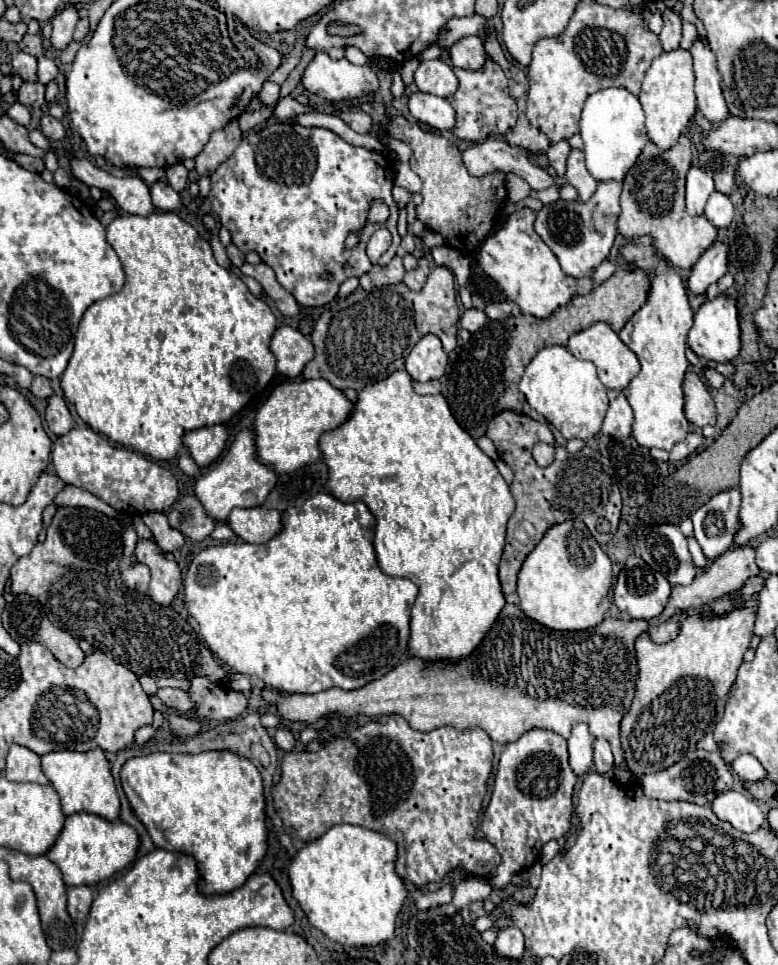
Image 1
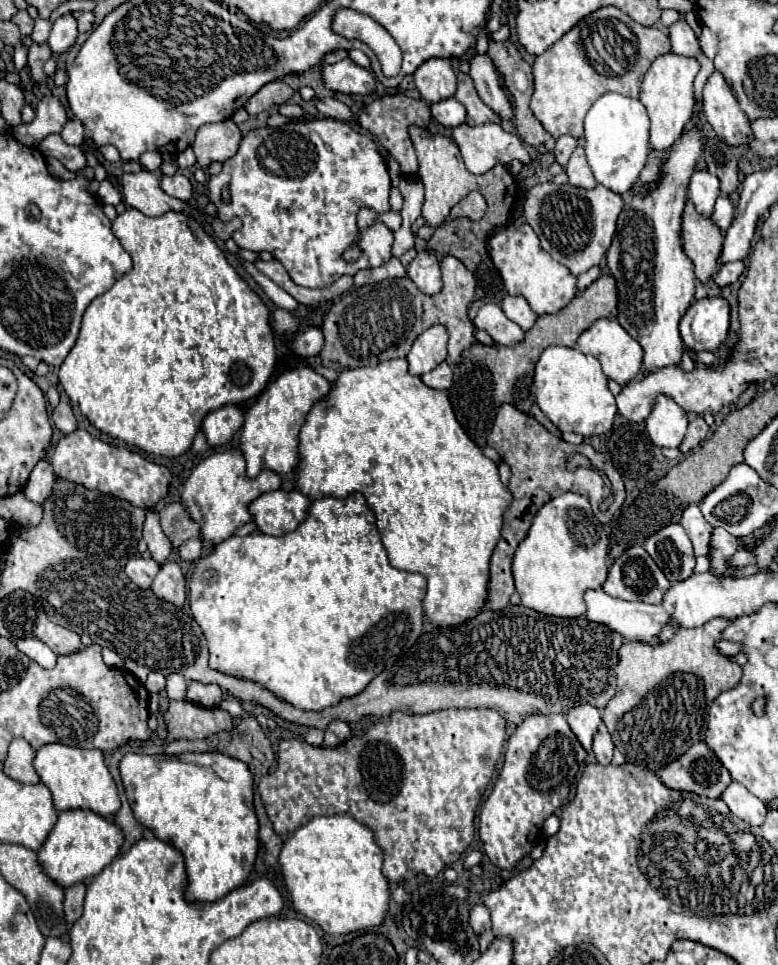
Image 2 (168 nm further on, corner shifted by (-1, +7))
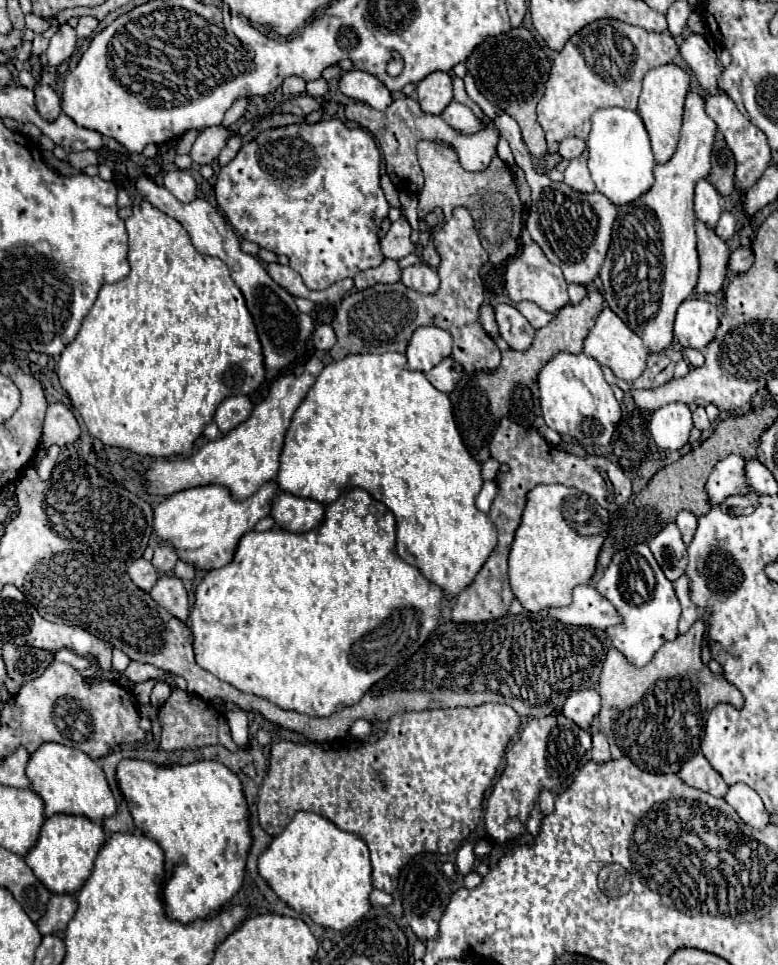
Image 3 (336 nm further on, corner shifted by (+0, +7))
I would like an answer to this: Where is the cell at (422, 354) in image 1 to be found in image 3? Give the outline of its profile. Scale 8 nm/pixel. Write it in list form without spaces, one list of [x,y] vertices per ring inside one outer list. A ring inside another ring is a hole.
[[[417,327],[409,347],[407,347],[407,361],[411,371],[429,373],[441,359],[451,355],[451,333],[439,327]]]

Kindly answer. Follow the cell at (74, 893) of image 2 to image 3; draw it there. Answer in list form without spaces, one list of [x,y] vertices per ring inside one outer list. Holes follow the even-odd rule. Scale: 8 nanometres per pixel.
[[[51,895],[51,903],[47,903],[47,915],[37,923],[41,935],[53,935],[65,931],[69,919],[77,911],[77,901],[71,895]]]

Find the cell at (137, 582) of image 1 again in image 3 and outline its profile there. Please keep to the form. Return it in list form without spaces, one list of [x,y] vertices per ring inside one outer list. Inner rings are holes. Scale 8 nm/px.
[[[143,557],[141,559],[137,559],[131,567],[129,567],[129,577],[131,577],[131,581],[139,587],[139,589],[143,589],[143,591],[151,591],[151,587],[155,585],[155,581],[157,581],[157,571],[155,571],[155,567],[149,563],[149,561],[145,561]]]

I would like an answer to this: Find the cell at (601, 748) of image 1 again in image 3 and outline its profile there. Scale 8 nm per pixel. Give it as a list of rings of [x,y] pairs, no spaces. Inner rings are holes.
[[[593,731],[593,733],[591,733],[591,737],[593,737],[593,761],[595,761],[595,763],[611,761],[609,743],[607,743],[605,735],[603,735],[603,733],[599,733],[599,731]]]

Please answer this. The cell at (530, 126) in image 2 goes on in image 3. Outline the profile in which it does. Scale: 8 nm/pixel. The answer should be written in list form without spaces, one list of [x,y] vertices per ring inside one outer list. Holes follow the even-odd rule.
[[[521,25],[511,27],[507,33],[487,37],[479,47],[475,47],[475,51],[469,55],[465,65],[467,65],[467,73],[473,75],[475,85],[485,95],[485,99],[493,105],[499,105],[497,109],[511,115],[519,123],[523,141],[531,151],[531,155],[543,157],[547,153],[547,143],[545,143],[545,133],[537,123],[535,107],[543,97],[545,83],[551,71],[551,61],[545,55],[539,39]]]

